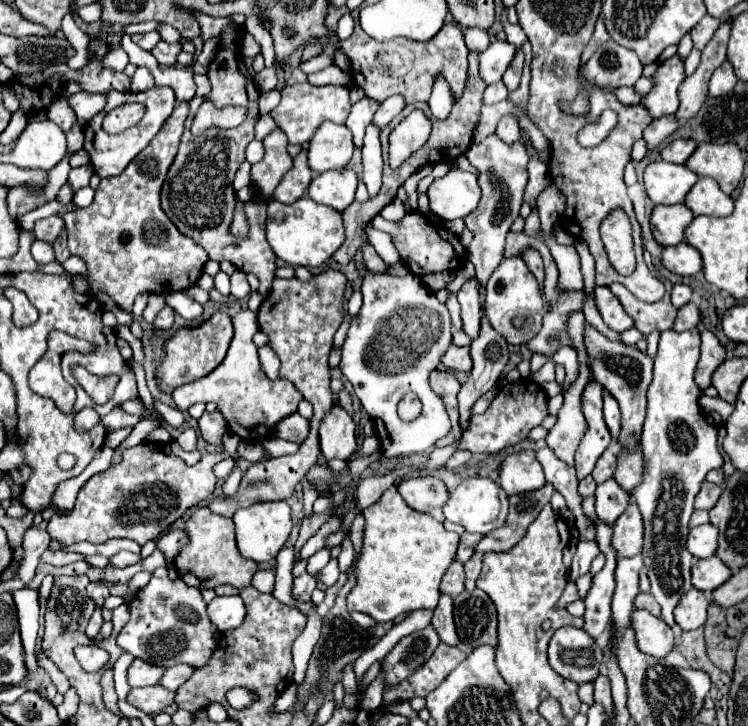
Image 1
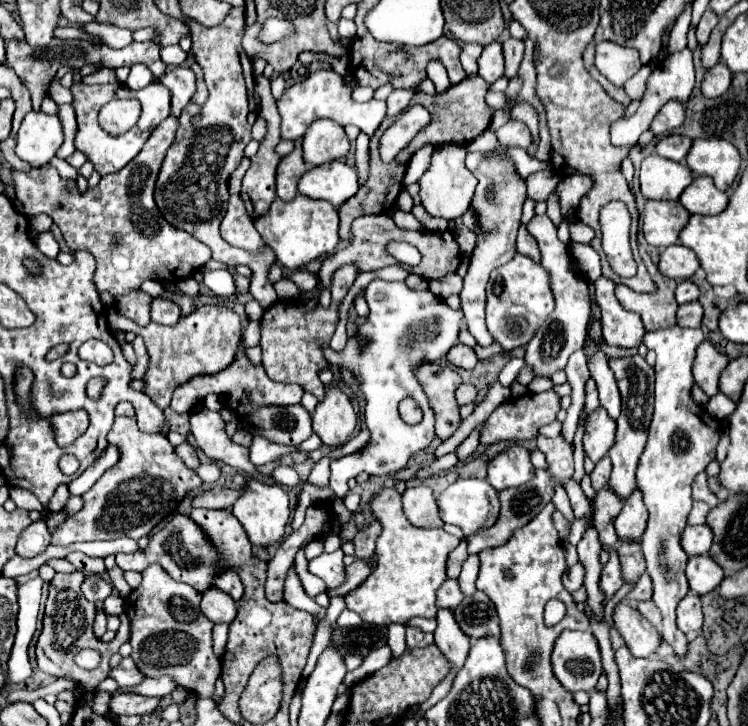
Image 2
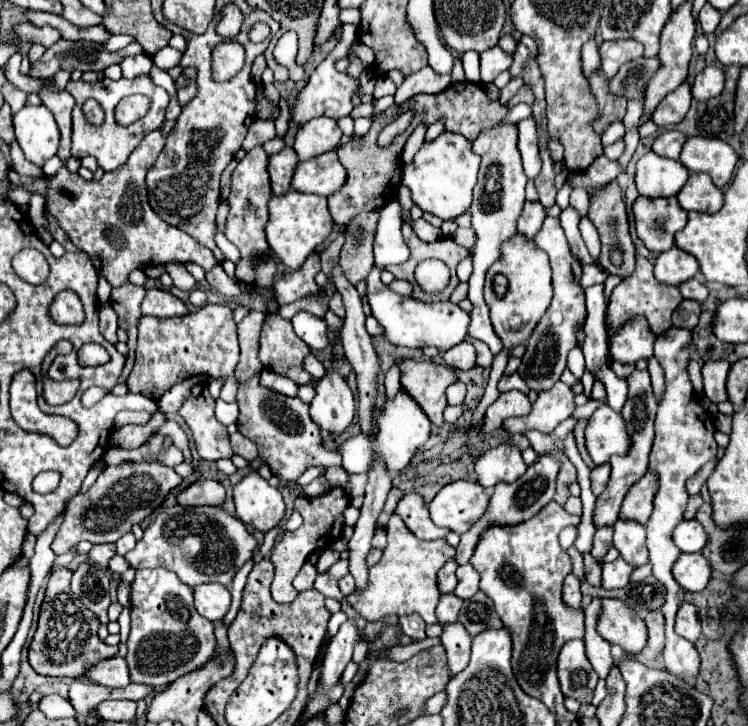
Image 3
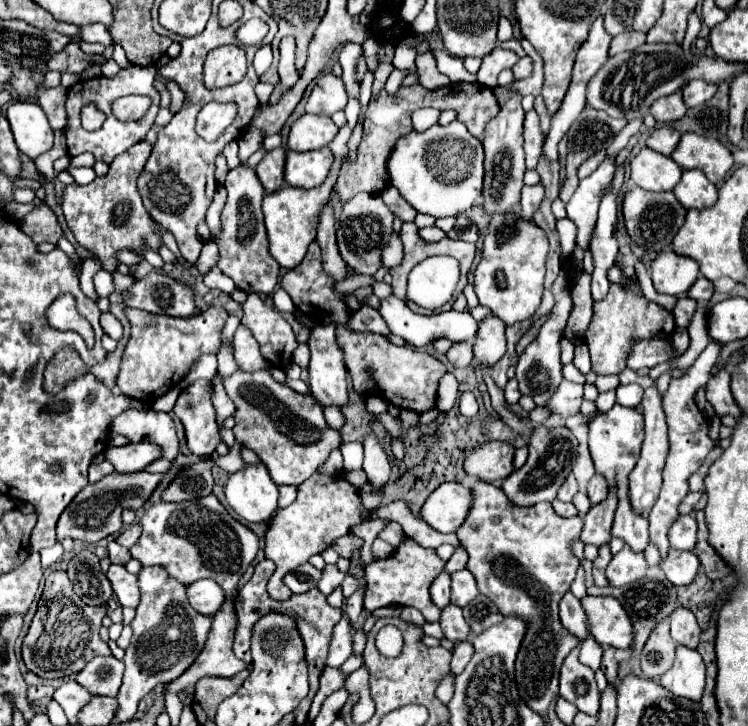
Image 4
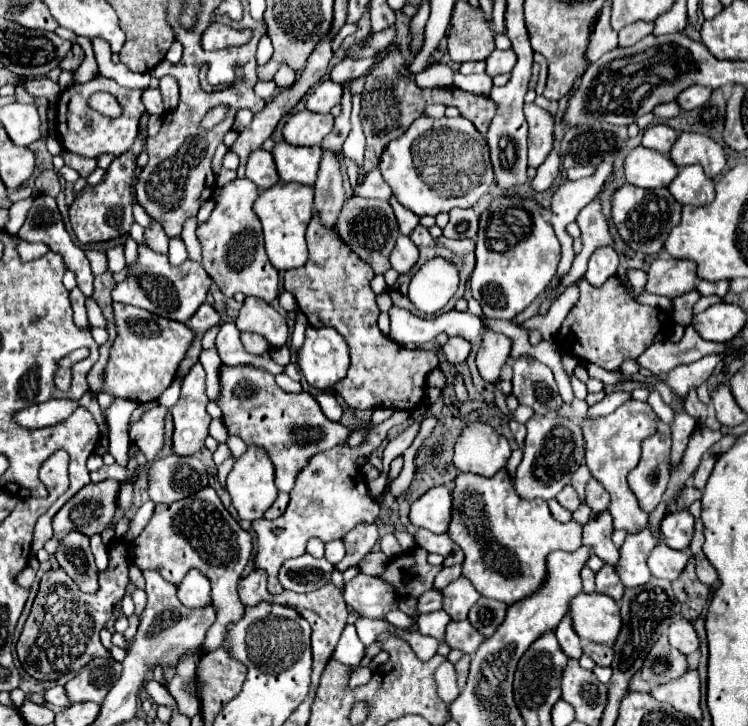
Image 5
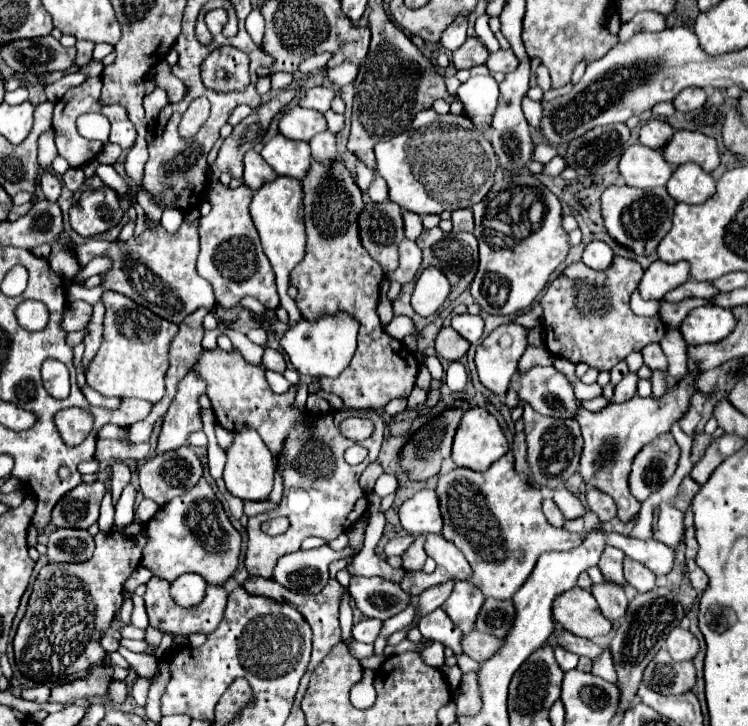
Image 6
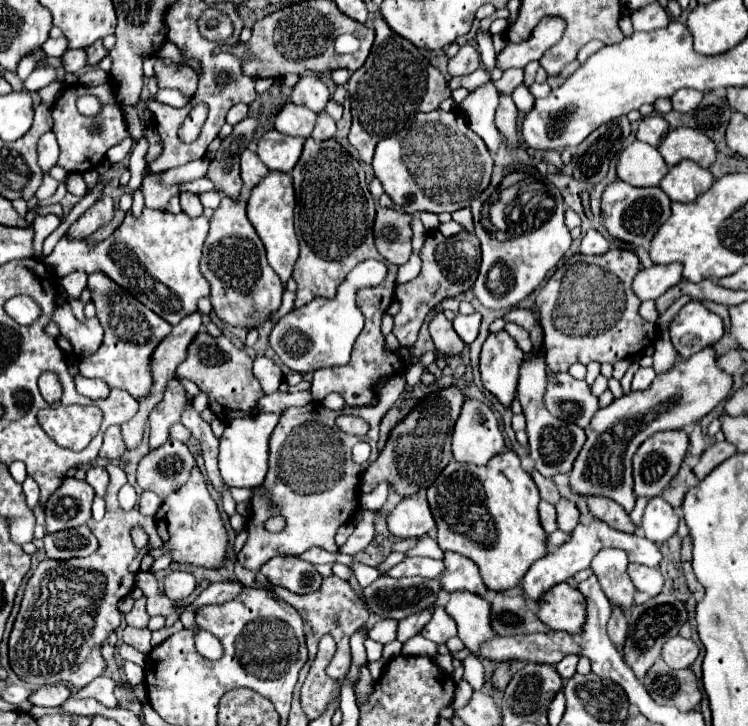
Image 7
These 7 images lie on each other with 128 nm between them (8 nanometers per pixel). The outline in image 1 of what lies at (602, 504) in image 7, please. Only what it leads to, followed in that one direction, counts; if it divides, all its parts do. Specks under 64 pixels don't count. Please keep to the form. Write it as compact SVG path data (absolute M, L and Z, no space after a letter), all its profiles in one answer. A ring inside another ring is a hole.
M608 448L608 450L600 456L596 468L592 470L592 478L594 478L594 482L600 484L600 482L612 478L612 476L614 476L614 470L616 470L616 464L618 464L616 454L614 454L612 448Z

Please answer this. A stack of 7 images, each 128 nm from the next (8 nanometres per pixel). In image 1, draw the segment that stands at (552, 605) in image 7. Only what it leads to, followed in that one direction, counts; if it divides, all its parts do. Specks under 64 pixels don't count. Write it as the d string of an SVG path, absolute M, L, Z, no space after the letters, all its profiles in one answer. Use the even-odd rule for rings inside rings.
M634 610L630 624L636 632L636 644L640 652L664 658L672 650L674 632L664 624L662 618L654 618L646 610Z

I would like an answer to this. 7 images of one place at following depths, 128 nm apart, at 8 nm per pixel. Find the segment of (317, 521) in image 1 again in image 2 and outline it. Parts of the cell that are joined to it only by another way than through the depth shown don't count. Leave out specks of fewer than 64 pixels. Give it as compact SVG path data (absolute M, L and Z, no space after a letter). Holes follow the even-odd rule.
M294 568L290 570L290 574L288 574L288 578L286 578L286 602L292 604L292 606L296 606L296 608L300 608L300 610L310 612L312 616L317 616L319 621L325 618L326 609L322 608L322 606L318 606L318 604L302 590L300 580L298 580Z

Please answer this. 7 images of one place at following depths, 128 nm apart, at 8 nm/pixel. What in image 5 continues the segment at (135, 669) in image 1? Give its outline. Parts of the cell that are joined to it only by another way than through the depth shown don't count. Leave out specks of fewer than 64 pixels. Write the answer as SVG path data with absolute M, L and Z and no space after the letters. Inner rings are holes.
M96 658L88 666L82 668L66 686L68 700L74 702L98 702L102 704L108 690L120 678L122 664L112 658ZM90 672L90 674L88 674Z

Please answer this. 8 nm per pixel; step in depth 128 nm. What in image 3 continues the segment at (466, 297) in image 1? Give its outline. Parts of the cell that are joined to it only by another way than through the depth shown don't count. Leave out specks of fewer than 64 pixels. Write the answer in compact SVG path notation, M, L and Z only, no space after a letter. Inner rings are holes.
M494 124L492 128L480 132L480 136L474 140L474 152L482 156L480 172L478 172L478 184L474 188L474 200L472 200L472 228L476 232L476 246L472 250L474 260L474 272L468 282L468 300L474 304L474 310L470 312L472 322L468 328L468 334L480 342L484 342L494 356L502 352L500 338L496 336L488 306L482 298L482 286L484 286L484 274L486 270L500 258L500 246L504 240L508 240L512 234L516 234L516 220L522 212L524 204L524 186L526 186L526 174L522 170L520 150L518 150L518 132L516 124Z

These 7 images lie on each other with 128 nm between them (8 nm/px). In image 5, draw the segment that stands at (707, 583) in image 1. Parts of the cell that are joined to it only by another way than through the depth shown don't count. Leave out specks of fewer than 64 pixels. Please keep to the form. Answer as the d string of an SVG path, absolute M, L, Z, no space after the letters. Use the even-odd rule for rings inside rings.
M658 544L650 554L648 554L648 568L652 576L656 578L666 578L674 580L680 576L688 562L688 552L682 550L672 550L666 544Z

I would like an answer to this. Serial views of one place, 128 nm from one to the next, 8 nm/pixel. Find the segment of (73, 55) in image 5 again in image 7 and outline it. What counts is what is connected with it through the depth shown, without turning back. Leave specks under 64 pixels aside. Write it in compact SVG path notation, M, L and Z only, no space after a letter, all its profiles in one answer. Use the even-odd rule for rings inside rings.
M98 40L96 44L92 44L92 46L88 46L88 48L86 48L86 54L88 54L88 64L96 66L96 64L98 64L106 54L108 54L108 50L104 48L102 40Z

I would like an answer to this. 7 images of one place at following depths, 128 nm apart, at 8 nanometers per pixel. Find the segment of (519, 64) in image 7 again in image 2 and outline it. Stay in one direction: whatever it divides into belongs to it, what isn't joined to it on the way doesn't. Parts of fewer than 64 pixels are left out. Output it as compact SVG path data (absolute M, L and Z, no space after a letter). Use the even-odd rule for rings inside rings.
M492 42L482 50L482 56L478 58L478 66L480 66L480 76L492 84L494 80L498 80L504 74L504 58L502 58L502 44L500 42Z

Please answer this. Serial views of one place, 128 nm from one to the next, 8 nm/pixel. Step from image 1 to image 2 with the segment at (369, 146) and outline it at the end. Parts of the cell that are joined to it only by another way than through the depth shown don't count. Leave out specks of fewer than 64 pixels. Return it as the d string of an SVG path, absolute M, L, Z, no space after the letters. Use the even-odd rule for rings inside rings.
M316 70L308 78L304 78L298 84L292 84L286 88L282 98L278 100L278 112L282 116L282 138L296 140L302 138L306 128L318 120L318 118L330 118L338 124L354 124L360 130L364 130L368 136L374 134L374 130L380 126L382 118L386 116L386 102L384 100L372 100L366 104L358 104L352 100L352 90L356 88L354 78L344 78L336 74L334 70Z

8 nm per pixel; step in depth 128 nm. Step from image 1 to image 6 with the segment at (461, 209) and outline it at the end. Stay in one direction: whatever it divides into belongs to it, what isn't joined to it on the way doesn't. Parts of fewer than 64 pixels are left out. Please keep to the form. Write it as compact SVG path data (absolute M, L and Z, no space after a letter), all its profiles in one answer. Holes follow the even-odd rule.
M432 108L420 112L410 130L404 136L396 136L388 142L376 144L376 172L386 180L390 190L390 200L400 204L404 210L414 214L442 214L444 210L458 210L458 208L470 208L472 204L480 202L494 184L494 170L498 166L496 154L492 144L486 140L484 134L480 134L472 122L460 114L436 114Z

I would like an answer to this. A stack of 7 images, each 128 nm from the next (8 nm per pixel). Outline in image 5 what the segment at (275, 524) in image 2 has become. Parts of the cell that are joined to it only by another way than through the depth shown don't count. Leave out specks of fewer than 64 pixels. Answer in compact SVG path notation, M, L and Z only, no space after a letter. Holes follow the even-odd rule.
M250 444L248 450L234 460L234 468L226 480L226 490L230 492L232 504L238 510L238 516L242 520L252 522L256 518L262 518L262 514L272 506L272 502L278 496L278 490L274 486L272 460L268 460L268 454L264 452L264 448L256 448L254 444Z

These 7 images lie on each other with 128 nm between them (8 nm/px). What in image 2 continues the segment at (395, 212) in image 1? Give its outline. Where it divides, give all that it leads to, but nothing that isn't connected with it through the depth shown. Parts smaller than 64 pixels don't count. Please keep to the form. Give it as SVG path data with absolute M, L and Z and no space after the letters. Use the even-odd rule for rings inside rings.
M398 210L392 220L394 220L400 228L404 228L404 230L424 230L424 224L418 222L412 212L402 212L402 210Z

